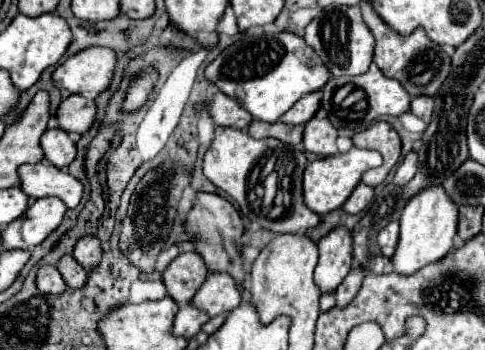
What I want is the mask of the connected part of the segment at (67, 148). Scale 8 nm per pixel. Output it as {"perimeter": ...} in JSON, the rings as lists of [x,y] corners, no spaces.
{"perimeter":[[[59,128],[45,130],[45,134],[41,136],[41,148],[45,158],[57,168],[69,166],[75,158],[75,142],[69,138],[65,130]]]}

